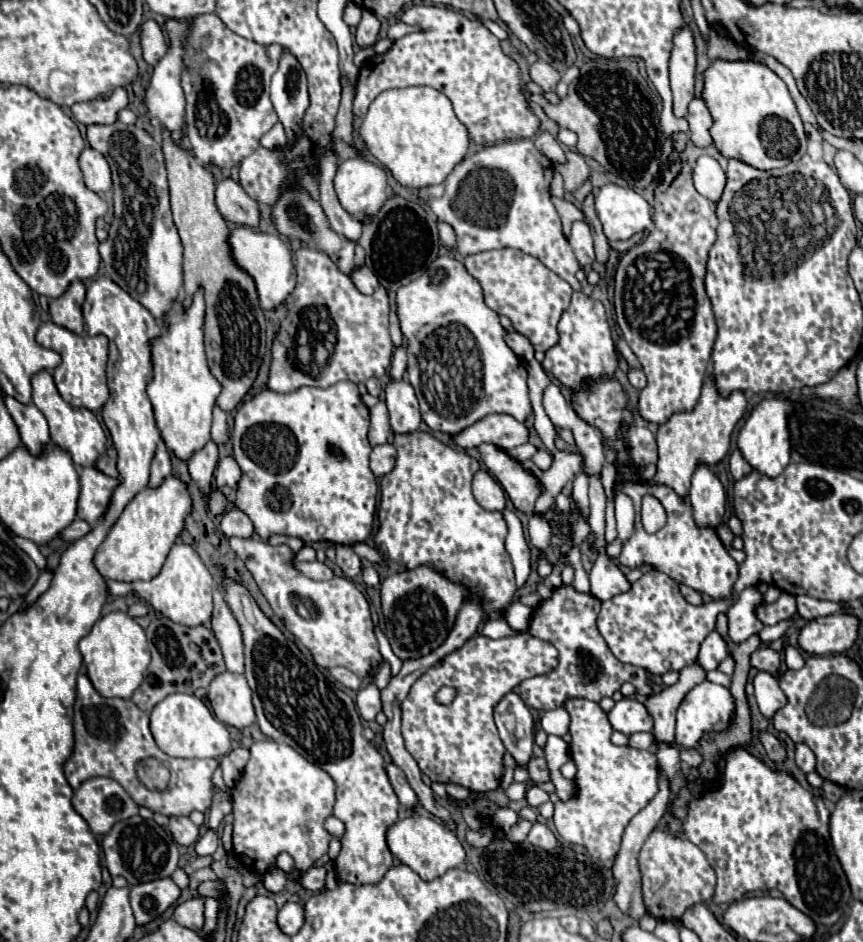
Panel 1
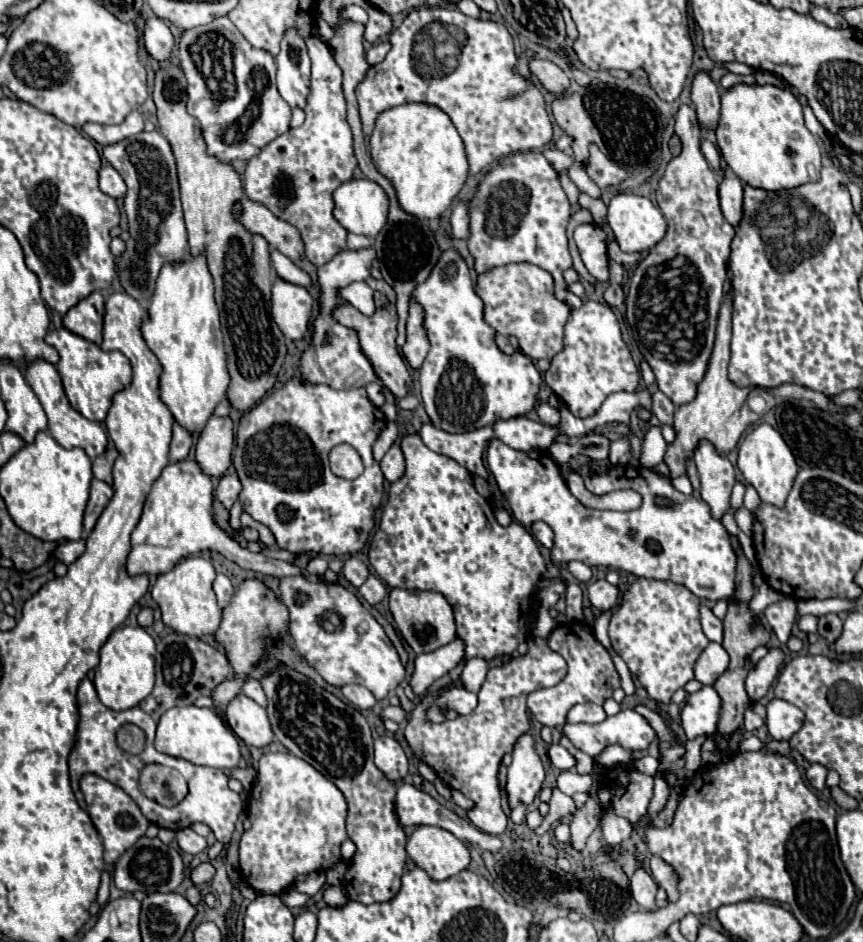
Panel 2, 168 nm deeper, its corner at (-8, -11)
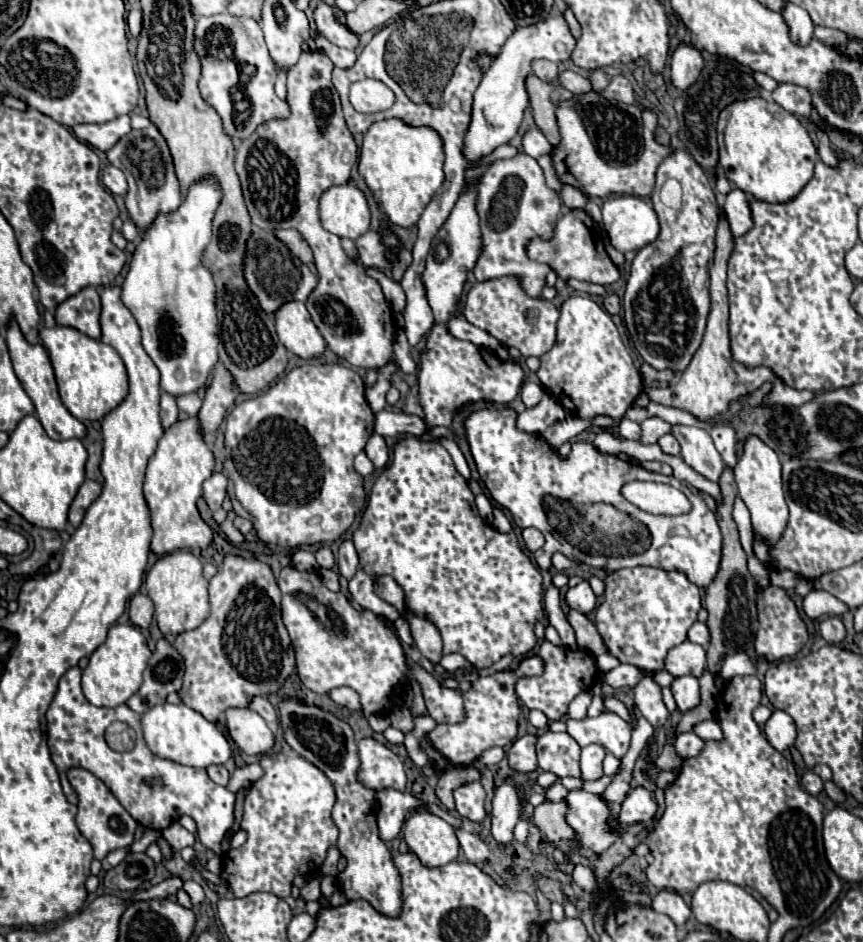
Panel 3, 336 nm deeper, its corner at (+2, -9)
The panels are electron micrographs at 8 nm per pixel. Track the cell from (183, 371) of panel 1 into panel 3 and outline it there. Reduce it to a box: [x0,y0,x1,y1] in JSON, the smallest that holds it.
[122,180,220,398]

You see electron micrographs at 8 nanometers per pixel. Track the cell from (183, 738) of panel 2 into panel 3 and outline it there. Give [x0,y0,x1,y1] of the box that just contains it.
[142,704,232,768]

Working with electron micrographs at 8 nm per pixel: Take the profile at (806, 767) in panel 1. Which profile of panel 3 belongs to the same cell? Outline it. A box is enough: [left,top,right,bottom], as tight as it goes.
[802,770,824,796]

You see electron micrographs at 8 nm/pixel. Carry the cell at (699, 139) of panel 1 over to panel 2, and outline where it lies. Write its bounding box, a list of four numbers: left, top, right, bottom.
[690,70,720,128]

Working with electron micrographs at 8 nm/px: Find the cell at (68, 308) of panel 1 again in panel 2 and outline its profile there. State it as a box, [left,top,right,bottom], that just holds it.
[64,292,104,344]

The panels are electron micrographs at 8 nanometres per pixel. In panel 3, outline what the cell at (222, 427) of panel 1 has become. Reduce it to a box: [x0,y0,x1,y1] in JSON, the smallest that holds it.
[176,394,202,418]

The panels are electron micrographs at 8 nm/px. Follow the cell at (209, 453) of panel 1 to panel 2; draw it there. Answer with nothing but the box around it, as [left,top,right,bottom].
[196,416,234,476]

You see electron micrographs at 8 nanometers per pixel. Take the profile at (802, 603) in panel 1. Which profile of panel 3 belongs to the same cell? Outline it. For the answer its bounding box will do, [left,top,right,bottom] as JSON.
[820,618,846,644]

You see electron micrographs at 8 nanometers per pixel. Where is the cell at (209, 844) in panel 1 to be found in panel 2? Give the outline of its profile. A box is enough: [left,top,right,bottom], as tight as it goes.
[190,862,214,886]

